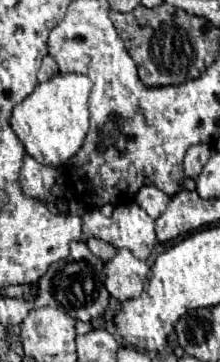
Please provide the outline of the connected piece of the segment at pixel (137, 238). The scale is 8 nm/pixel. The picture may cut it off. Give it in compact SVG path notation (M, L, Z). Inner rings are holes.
M119 205L111 217L101 215L97 209L83 215L85 237L97 237L113 247L129 249L137 259L147 259L155 245L153 219L137 205Z

